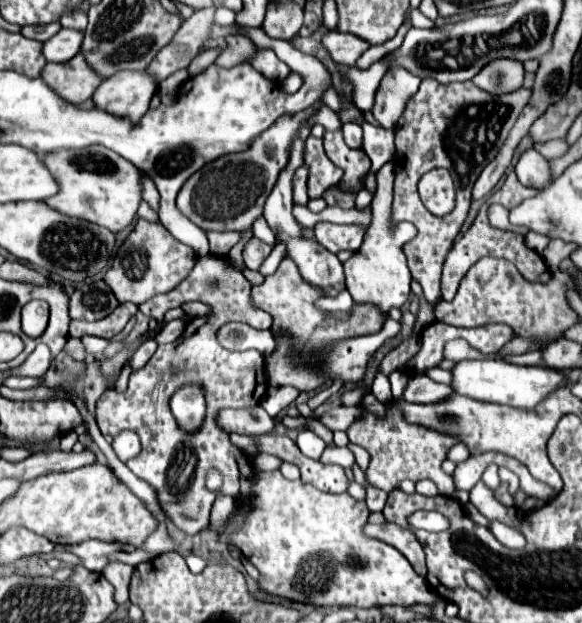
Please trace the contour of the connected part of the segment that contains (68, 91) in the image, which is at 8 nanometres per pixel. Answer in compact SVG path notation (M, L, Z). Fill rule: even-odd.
M80 53L66 63L46 63L40 77L56 95L62 95L74 105L90 99L102 83L102 77L88 67L84 55Z

